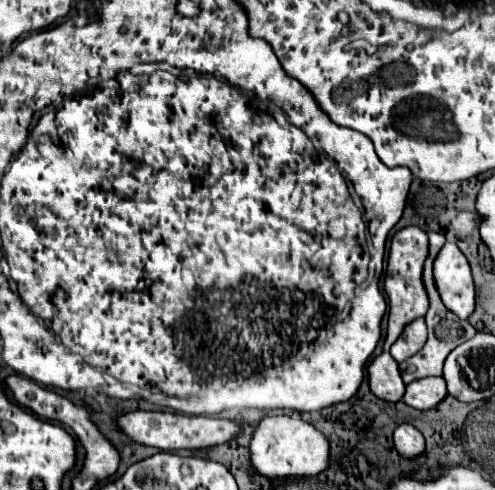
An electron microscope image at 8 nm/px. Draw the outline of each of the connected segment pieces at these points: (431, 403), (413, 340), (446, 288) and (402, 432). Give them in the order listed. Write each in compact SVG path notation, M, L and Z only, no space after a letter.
M424 377L406 385L404 403L414 409L426 411L436 407L446 395L448 395L448 387L442 377Z
M414 319L410 325L406 325L404 333L402 333L402 335L398 337L398 341L390 347L390 355L392 355L398 363L402 363L402 361L406 361L408 357L416 355L416 353L424 347L424 343L426 343L426 333L428 333L428 329L426 329L424 319Z
M446 243L434 261L434 281L444 305L460 319L468 319L476 307L476 287L472 269L464 253Z
M402 423L394 431L394 447L398 449L400 455L414 457L424 451L424 437L414 425Z

